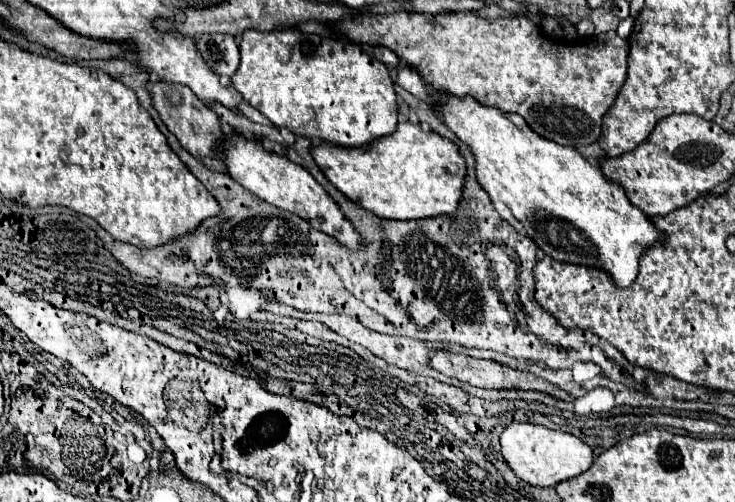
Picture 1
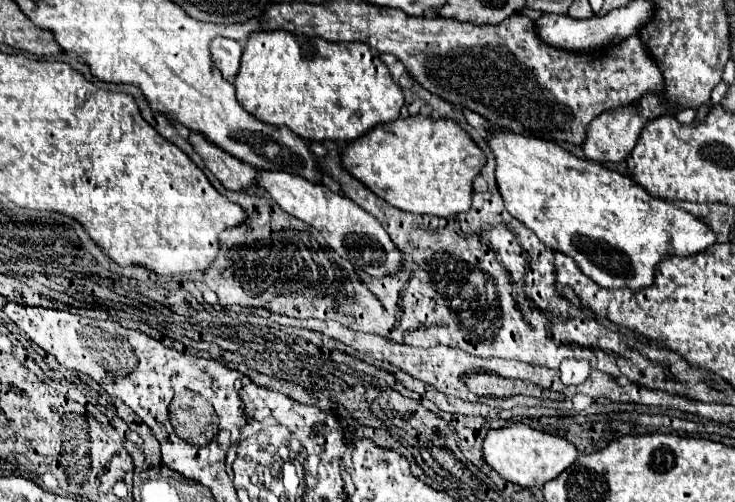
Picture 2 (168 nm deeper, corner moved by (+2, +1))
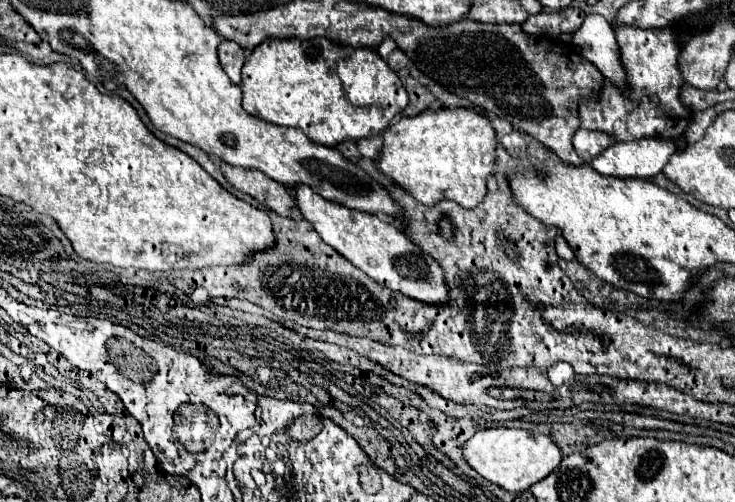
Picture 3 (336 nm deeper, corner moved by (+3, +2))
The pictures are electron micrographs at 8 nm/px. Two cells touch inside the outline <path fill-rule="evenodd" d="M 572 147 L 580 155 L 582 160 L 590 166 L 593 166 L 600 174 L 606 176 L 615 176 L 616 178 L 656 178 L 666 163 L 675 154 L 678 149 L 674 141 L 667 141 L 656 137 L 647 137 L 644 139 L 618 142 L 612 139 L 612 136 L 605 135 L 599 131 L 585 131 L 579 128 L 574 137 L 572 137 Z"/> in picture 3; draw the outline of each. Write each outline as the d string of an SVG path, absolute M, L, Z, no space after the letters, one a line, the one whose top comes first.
M579 128L572 137L572 147L580 155L582 160L587 163L592 157L596 157L606 150L608 146L617 142L612 136L605 135L599 131L585 131Z
M647 137L644 139L615 142L602 151L600 155L592 157L587 162L593 166L600 174L606 176L615 176L616 178L641 178L651 179L656 178L666 163L678 151L674 141L667 141L656 137Z

